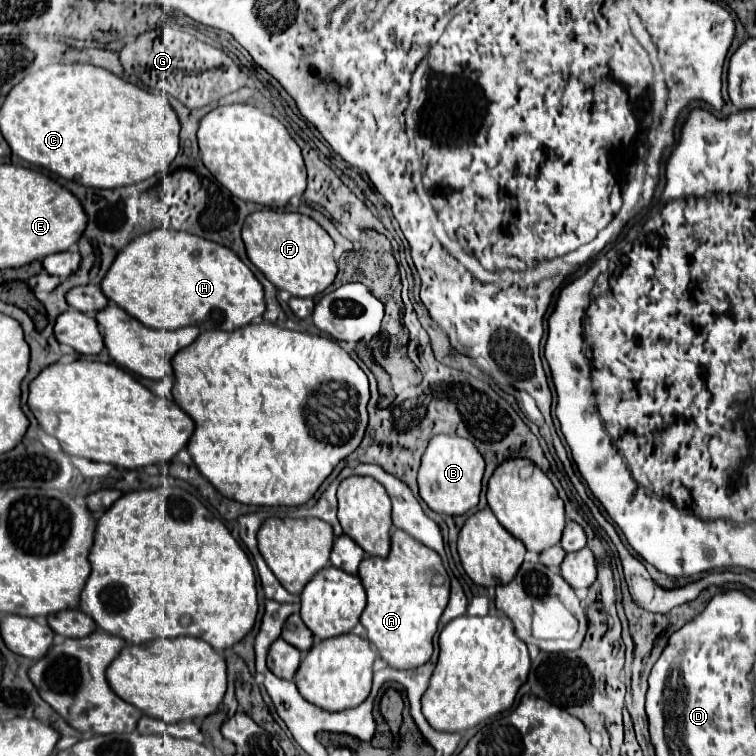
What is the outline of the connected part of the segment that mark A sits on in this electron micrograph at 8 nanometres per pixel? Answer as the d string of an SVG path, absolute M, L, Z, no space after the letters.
M396 529L388 557L364 557L358 575L368 593L368 603L360 617L368 633L366 639L394 669L424 665L432 655L432 637L450 593L450 581L440 555L412 539L406 531Z

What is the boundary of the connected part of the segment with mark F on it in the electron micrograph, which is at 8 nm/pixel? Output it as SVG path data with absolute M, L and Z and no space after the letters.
M273 208L254 211L244 221L242 239L252 265L260 269L274 287L288 291L292 297L314 297L322 293L328 285L332 285L338 273L332 257L334 241L314 219L306 215Z

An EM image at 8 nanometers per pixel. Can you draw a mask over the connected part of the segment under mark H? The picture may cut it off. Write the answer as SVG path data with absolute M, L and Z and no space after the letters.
M156 229L136 237L128 243L110 265L102 279L104 295L152 329L180 329L186 325L200 325L200 331L220 329L232 331L252 323L264 313L264 291L254 273L228 247L202 239L186 231Z

